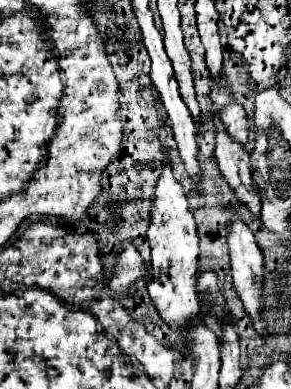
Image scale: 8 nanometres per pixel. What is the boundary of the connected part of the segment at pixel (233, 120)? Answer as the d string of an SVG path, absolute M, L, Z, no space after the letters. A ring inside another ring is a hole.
M230 100L230 102L222 108L220 118L222 118L228 134L230 134L234 140L238 140L238 142L242 142L242 144L248 142L248 118L246 118L244 108L242 108L236 100Z

